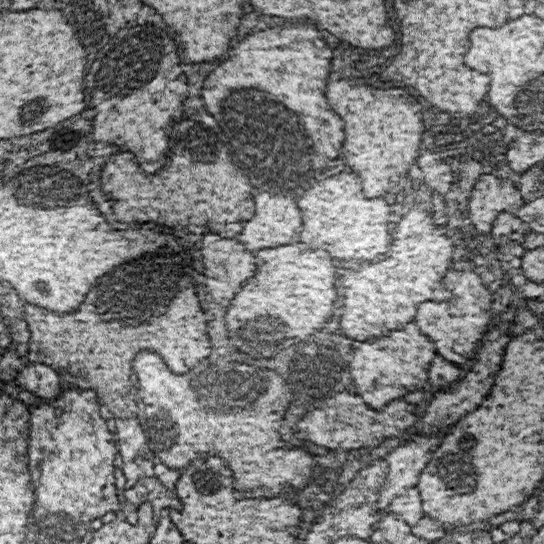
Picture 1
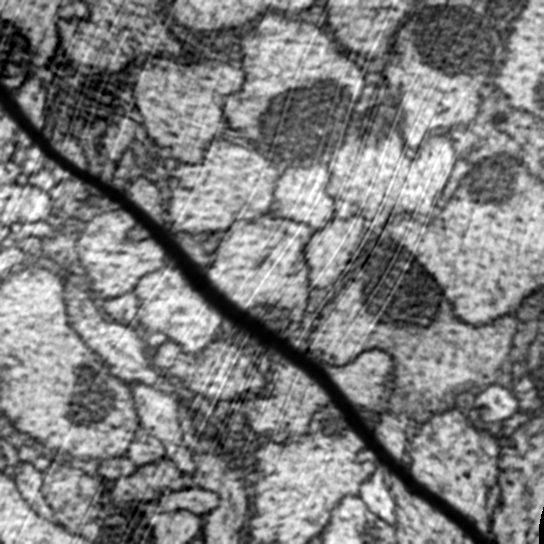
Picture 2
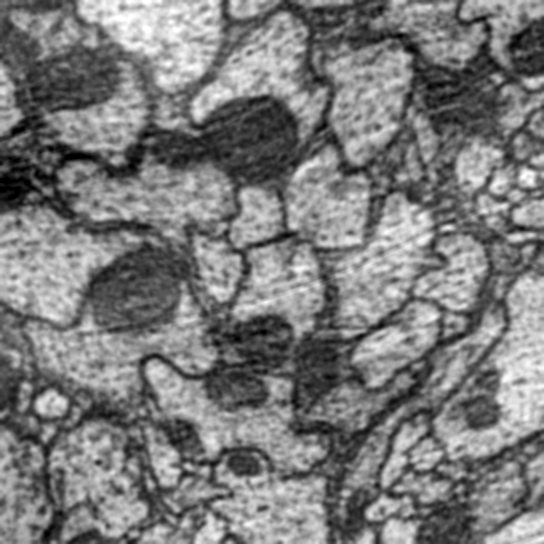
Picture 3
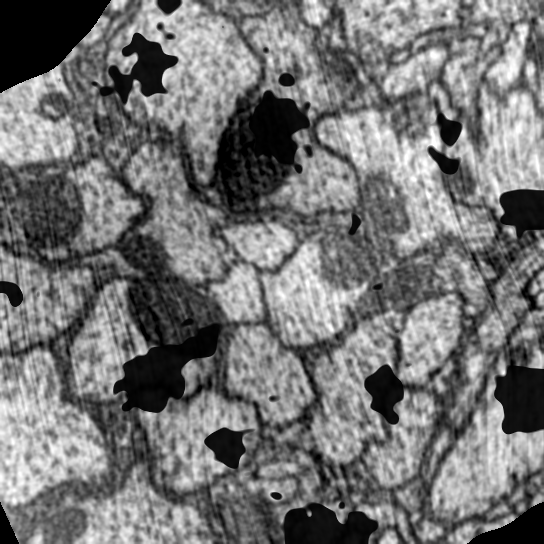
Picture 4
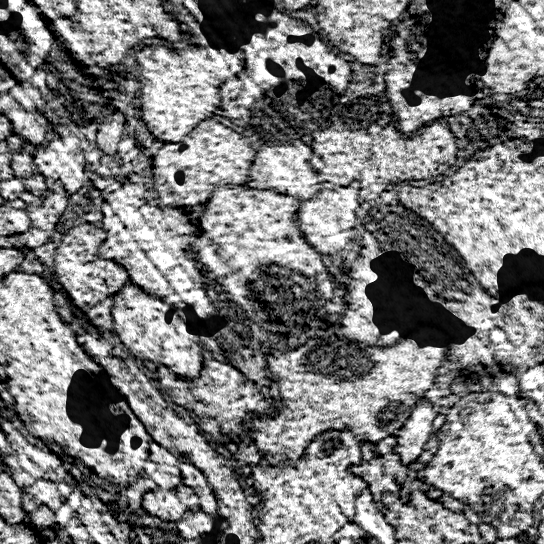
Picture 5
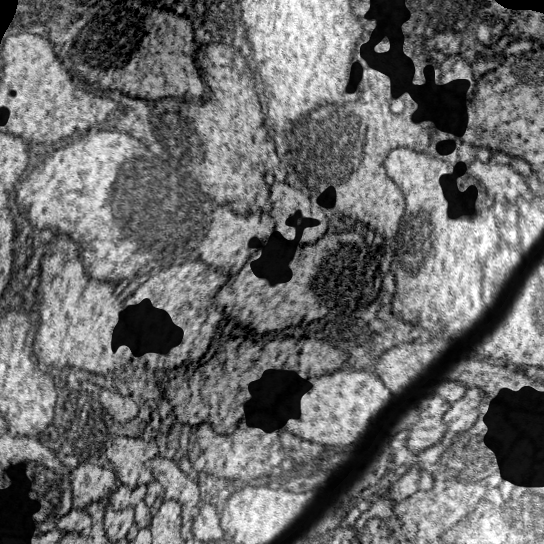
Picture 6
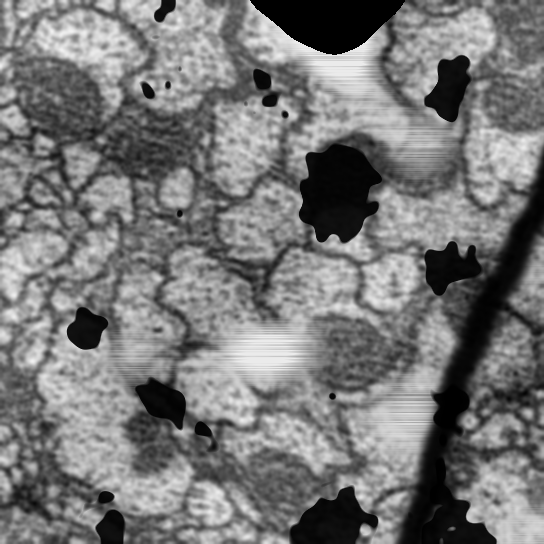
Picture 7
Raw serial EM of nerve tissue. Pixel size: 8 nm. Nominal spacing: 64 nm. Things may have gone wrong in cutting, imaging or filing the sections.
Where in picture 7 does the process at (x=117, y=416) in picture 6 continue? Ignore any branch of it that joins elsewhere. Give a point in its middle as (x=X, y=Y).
(x=177, y=192)

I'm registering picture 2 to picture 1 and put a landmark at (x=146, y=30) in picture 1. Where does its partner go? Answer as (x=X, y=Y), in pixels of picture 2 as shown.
(x=431, y=11)

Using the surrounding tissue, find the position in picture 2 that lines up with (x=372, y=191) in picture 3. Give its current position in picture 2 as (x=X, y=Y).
(x=171, y=182)

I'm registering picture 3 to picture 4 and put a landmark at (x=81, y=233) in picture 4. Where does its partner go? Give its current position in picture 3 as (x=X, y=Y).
(x=111, y=98)

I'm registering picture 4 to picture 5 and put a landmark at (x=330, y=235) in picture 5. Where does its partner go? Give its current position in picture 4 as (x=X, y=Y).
(x=277, y=237)

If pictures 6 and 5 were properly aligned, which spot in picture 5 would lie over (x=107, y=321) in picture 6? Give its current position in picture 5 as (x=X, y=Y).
(x=191, y=110)

